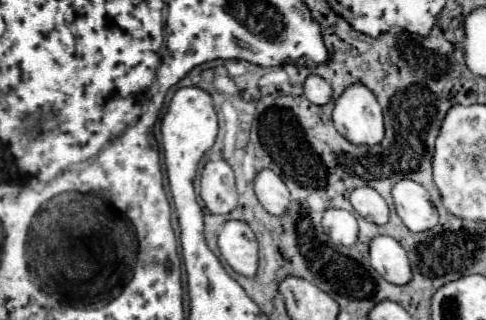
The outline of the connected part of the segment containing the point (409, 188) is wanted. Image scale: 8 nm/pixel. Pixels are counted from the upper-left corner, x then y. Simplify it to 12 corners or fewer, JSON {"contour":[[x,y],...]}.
{"contour":[[420,183],[394,187],[396,213],[410,231],[438,225],[438,211]]}

